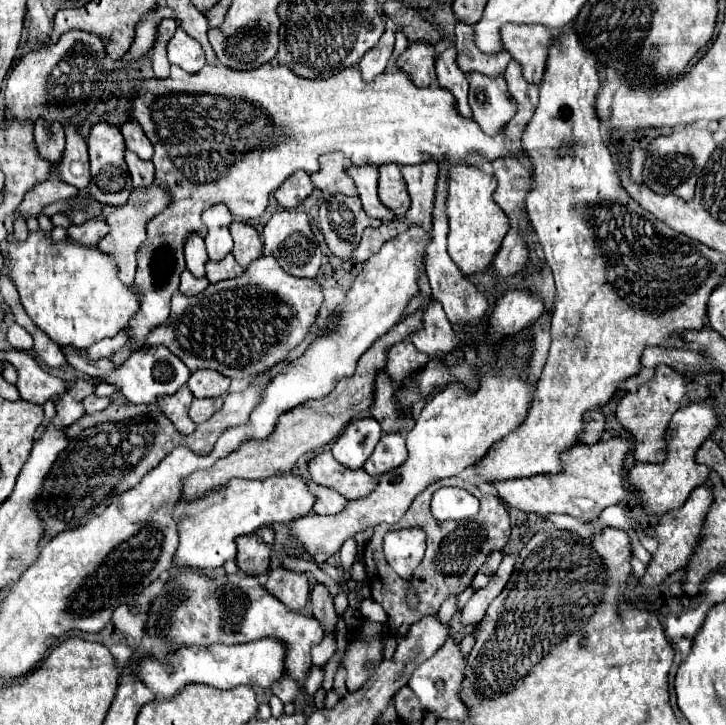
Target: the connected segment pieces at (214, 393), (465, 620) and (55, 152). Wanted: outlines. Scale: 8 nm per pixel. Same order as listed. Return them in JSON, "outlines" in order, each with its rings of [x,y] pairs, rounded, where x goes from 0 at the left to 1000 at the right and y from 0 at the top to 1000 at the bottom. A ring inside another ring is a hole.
{"outlines":[[[[273,509],[264,514],[264,520],[259,523],[259,537],[273,548],[306,548],[314,542],[314,531],[317,523],[303,517],[300,512],[289,512],[289,509]]],[[[694,766],[694,771],[691,771],[683,793],[675,799],[675,804],[664,815],[656,815],[647,823],[647,829],[642,832],[642,837],[636,840],[636,857],[634,857],[636,862],[656,862],[667,851],[675,829],[683,821],[689,821],[689,815],[697,810],[700,799],[705,793],[705,785],[708,785],[708,766]]],[[[50,167],[47,194],[50,194],[52,214],[58,219],[69,225],[80,225],[80,219],[85,219],[85,208],[88,208],[88,175],[85,172],[77,170],[74,175],[69,175],[69,181],[63,181],[58,170]]]]}

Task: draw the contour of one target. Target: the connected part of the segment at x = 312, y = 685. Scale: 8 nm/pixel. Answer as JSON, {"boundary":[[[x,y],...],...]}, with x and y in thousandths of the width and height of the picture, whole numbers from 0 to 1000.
{"boundary":[[[430,920],[430,923],[427,923],[427,928],[424,928],[424,934],[421,934],[419,950],[430,959],[430,956],[441,948],[444,937],[446,937],[446,923],[444,923],[444,920]]]}

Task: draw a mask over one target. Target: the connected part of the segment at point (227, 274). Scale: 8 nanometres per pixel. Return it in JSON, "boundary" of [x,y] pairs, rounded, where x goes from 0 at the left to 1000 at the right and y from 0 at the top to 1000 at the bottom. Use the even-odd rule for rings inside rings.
{"boundary":[[[311,352],[300,363],[295,363],[295,360],[284,363],[284,382],[287,382],[289,390],[300,390],[300,388],[309,388],[309,385],[322,385],[322,382],[331,382],[333,377],[336,377],[336,371],[325,363],[325,357],[320,352]]]}

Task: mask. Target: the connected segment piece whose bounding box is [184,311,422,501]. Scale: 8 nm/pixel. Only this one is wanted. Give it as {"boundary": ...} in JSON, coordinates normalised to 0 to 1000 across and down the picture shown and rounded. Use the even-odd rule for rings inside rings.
{"boundary":[[[576,429],[567,437],[562,437],[559,443],[548,446],[540,457],[534,457],[529,465],[523,465],[496,492],[490,514],[485,520],[468,523],[468,528],[463,531],[463,537],[455,545],[449,545],[444,550],[433,550],[427,556],[419,556],[416,561],[408,561],[405,567],[397,567],[394,572],[388,572],[377,600],[372,600],[372,606],[364,606],[364,608],[355,608],[355,611],[339,611],[339,617],[331,617],[328,622],[322,622],[322,628],[314,628],[311,633],[303,633],[292,647],[270,650],[267,655],[262,655],[262,666],[253,666],[253,691],[270,688],[273,683],[281,683],[284,677],[289,677],[295,672],[311,669],[322,658],[369,661],[369,658],[377,658],[377,655],[397,652],[397,650],[402,650],[405,639],[416,628],[449,617],[457,606],[463,606],[471,597],[471,592],[488,578],[488,572],[510,564],[512,550],[515,550],[518,509],[532,503],[534,479],[540,479],[548,470],[562,468],[565,459],[573,457],[579,448],[581,448],[581,429]]]}

